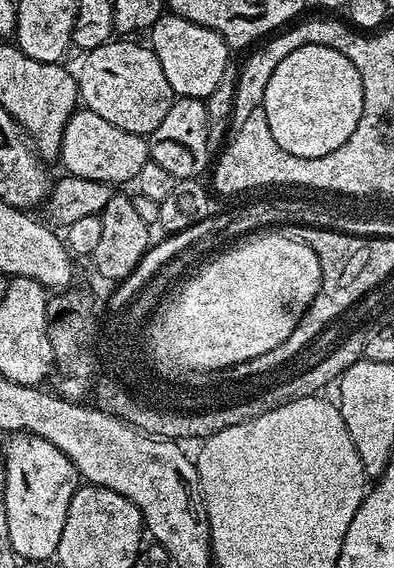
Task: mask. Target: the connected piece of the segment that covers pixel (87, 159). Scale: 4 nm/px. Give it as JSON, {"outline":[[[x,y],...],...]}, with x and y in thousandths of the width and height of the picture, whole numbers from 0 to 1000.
{"outline":[[[195,194],[165,222],[147,280],[160,282],[162,292],[170,294],[162,298],[178,308],[236,313],[246,320],[284,327],[330,326],[343,310],[358,306],[358,292],[368,292],[378,280],[376,248],[348,236],[327,236],[327,229],[287,222],[287,215],[266,215],[256,201]]]}

